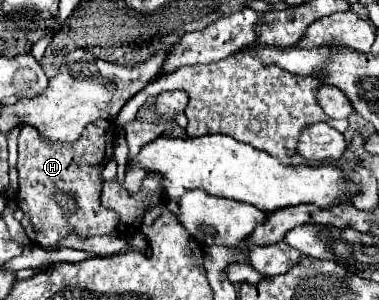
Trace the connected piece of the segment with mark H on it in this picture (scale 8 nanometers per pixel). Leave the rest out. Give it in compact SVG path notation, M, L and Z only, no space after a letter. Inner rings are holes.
M108 120L92 122L84 128L84 134L72 142L52 142L36 134L34 128L26 126L18 136L18 178L20 188L16 194L16 204L24 212L22 226L30 242L42 250L56 250L68 234L80 238L114 234L118 230L118 214L114 210L104 210L100 202L102 190L102 170L114 154L116 126ZM52 192L70 192L76 198L78 212L64 214L54 202Z

